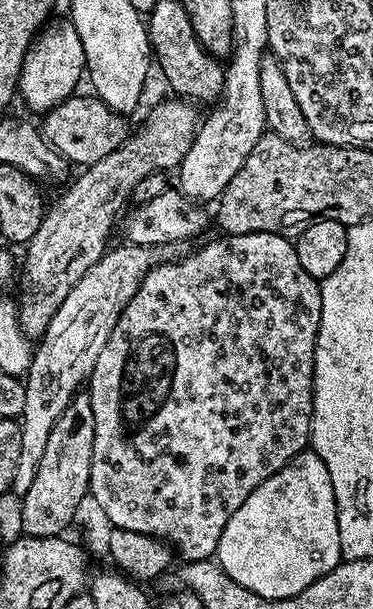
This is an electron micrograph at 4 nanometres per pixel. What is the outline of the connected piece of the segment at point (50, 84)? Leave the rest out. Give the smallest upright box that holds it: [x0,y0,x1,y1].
[18,20,86,115]

